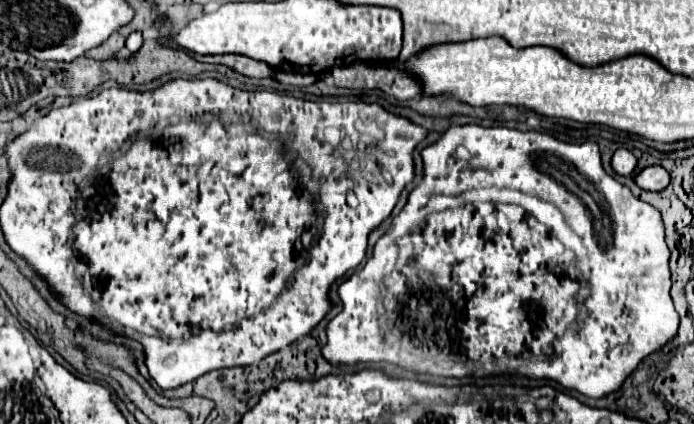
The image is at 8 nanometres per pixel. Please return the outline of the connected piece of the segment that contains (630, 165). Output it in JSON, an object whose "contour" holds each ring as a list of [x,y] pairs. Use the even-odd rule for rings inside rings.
{"contour":[[[620,148],[614,152],[614,158],[612,158],[612,168],[616,174],[622,174],[622,176],[630,176],[634,170],[636,170],[636,156],[626,150],[626,148]]]}

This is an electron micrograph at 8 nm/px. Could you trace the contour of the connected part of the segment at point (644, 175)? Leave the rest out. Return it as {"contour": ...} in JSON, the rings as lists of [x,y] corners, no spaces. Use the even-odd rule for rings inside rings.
{"contour":[[[648,166],[636,176],[636,184],[644,190],[660,192],[670,184],[670,174],[662,166]]]}

